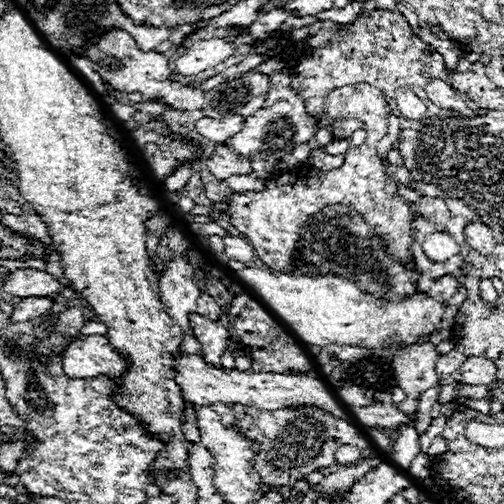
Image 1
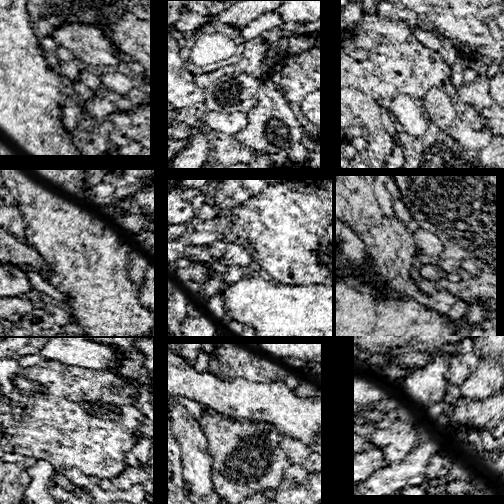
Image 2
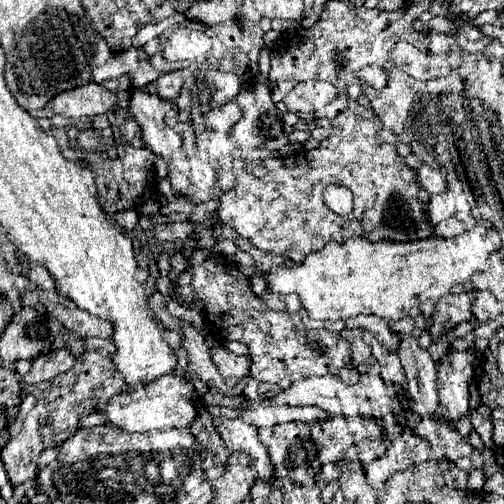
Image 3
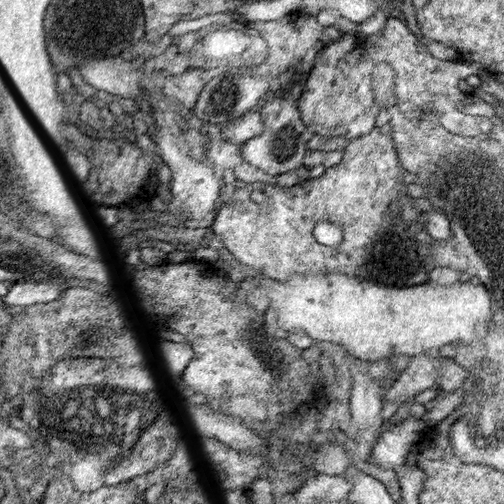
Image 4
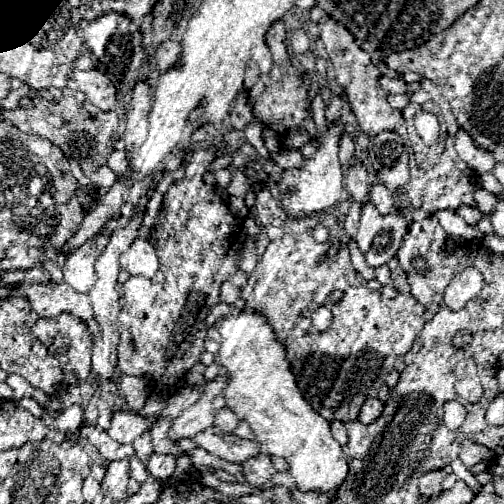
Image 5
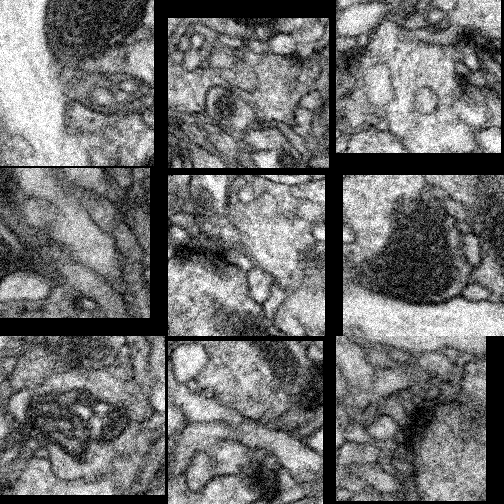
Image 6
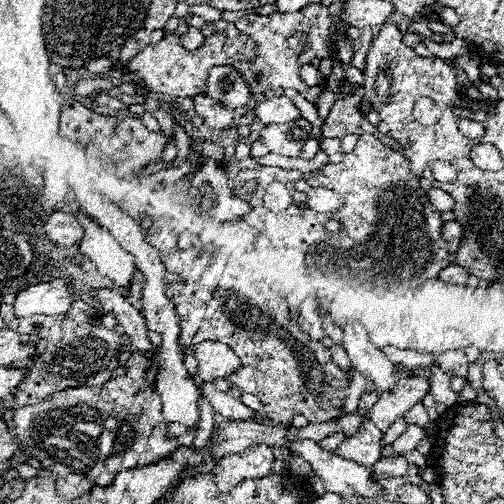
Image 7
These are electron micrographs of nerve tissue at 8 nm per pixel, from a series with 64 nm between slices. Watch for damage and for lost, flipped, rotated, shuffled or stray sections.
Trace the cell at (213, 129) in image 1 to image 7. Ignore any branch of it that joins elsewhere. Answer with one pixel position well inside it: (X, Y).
(279, 111)

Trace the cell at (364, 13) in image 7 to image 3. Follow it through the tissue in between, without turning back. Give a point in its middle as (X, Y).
(289, 4)

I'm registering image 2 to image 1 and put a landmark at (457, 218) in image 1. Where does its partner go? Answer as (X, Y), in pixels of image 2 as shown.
(447, 251)

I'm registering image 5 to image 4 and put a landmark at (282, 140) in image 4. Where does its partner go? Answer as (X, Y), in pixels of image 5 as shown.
(384, 234)

